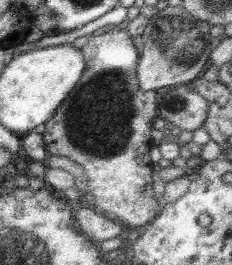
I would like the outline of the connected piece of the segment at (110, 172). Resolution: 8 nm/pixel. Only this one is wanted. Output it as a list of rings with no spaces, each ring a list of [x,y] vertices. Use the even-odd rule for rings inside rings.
[[[116,26],[115,28],[109,28],[105,33],[100,36],[91,36],[87,43],[80,49],[83,60],[85,60],[85,69],[83,69],[83,74],[79,77],[79,80],[76,82],[76,85],[73,86],[71,91],[67,93],[67,97],[63,99],[63,102],[55,109],[53,116],[49,117],[47,122],[43,123],[45,126],[44,131],[42,132],[42,142],[44,145],[44,150],[46,156],[66,156],[69,160],[73,160],[83,167],[84,174],[81,179],[84,179],[86,176],[87,190],[80,195],[84,196],[89,194],[93,196],[92,203],[89,203],[91,207],[94,207],[95,210],[101,212],[107,216],[111,216],[117,221],[121,221],[125,229],[133,229],[138,226],[145,226],[149,221],[153,220],[157,213],[160,210],[161,204],[160,199],[154,196],[152,188],[152,162],[149,161],[149,148],[152,146],[151,136],[151,123],[155,117],[157,117],[157,112],[155,112],[155,94],[154,90],[141,90],[138,86],[138,80],[136,76],[136,68],[138,65],[139,56],[137,56],[137,50],[133,45],[132,38],[126,29],[121,28],[121,26]]]

